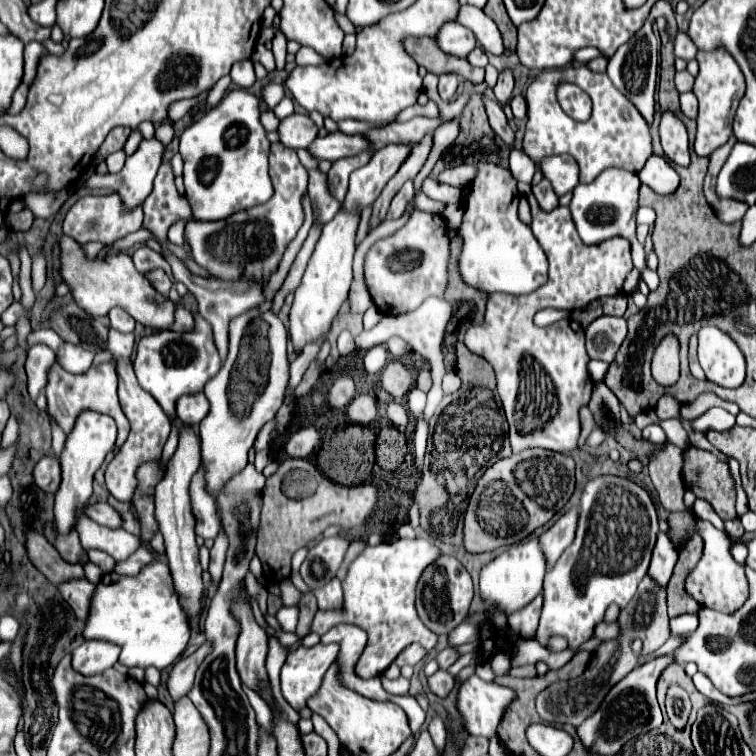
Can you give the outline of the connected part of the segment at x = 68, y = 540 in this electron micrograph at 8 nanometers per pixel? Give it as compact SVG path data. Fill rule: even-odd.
M48 525L48 531L44 531L44 535L58 549L62 559L66 559L68 563L80 563L80 565L88 563L88 553L80 545L80 539L78 539L76 531L70 531L68 535L56 535L52 525Z

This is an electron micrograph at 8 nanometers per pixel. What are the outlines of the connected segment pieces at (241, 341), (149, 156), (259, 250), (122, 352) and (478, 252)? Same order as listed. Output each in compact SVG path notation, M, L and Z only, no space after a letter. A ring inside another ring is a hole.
M254 307L230 323L228 359L216 377L212 377L212 381L204 387L204 395L210 401L210 413L200 423L204 481L206 491L214 497L214 501L224 491L226 483L246 467L248 451L252 449L258 431L266 421L274 419L282 405L288 383L286 345L288 333L282 321L270 311L258 313ZM244 363L248 363L248 371L240 367Z
M144 139L136 153L126 159L126 165L120 173L94 175L86 183L79 181L78 188L99 188L99 185L106 185L120 195L126 209L136 209L152 193L152 183L162 163L162 153L164 145L158 139Z
M272 143L270 179L274 185L274 197L268 203L256 205L248 211L236 211L220 221L190 219L186 223L184 237L190 247L190 255L212 277L222 281L248 279L264 283L278 269L288 243L304 223L302 197L308 191L308 173L298 161L294 149L288 149L282 143Z
M110 329L108 351L116 357L118 379L120 379L118 381L120 405L122 405L124 415L130 421L130 435L106 469L106 487L118 501L132 501L134 491L138 487L138 477L136 477L138 467L144 463L150 463L150 461L158 461L162 455L162 447L170 435L170 419L164 415L164 411L156 403L156 399L152 399L152 395L148 395L136 381L136 375L132 371L132 361L130 361L132 349L134 349L134 333L120 333L120 331Z
M478 163L478 175L472 181L470 195L464 201L464 219L460 225L460 237L464 239L460 255L462 279L480 291L494 293L532 293L548 281L548 259L530 225L518 217L520 193L516 179L504 167L492 163Z

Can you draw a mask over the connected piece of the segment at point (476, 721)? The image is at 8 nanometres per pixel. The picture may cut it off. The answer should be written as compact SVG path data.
M472 675L468 677L462 687L460 687L460 693L458 693L458 711L464 719L464 727L470 735L488 735L488 729L498 729L500 725L500 719L504 715L504 711L508 707L508 703L512 703L516 699L516 691L510 689L510 687L502 687L498 683L486 683L482 681L480 677Z

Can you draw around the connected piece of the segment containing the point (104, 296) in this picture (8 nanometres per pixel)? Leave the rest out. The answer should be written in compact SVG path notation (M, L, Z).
M68 235L60 239L60 249L62 249L62 277L70 285L70 293L72 297L76 297L78 307L96 317L106 317L112 307L122 307L144 327L150 327L154 331L172 329L176 305L166 295L158 293L144 273L136 271L130 255L116 253L104 259L86 259L82 247Z

